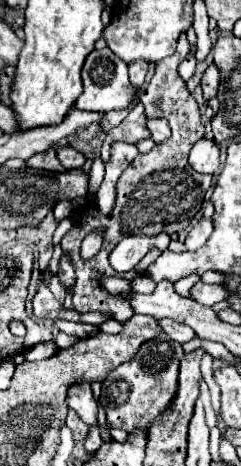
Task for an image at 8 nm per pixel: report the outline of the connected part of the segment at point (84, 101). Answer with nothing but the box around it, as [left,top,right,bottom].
[75,48,139,112]

